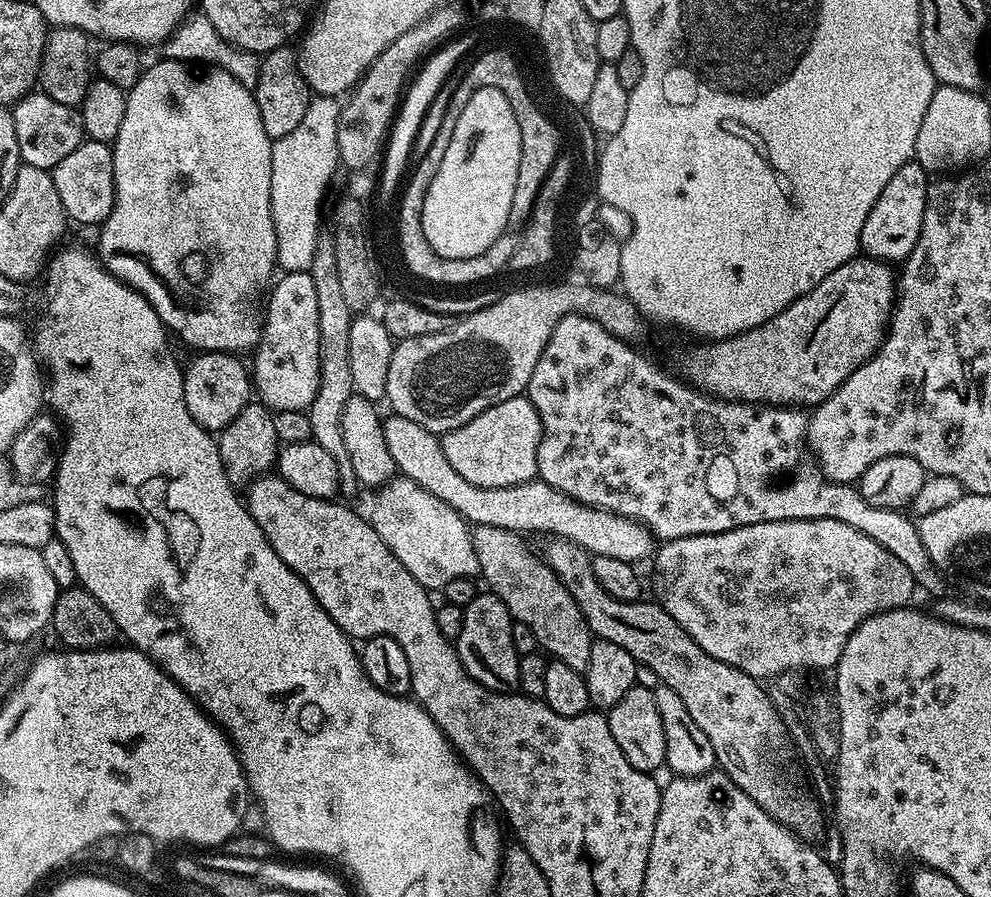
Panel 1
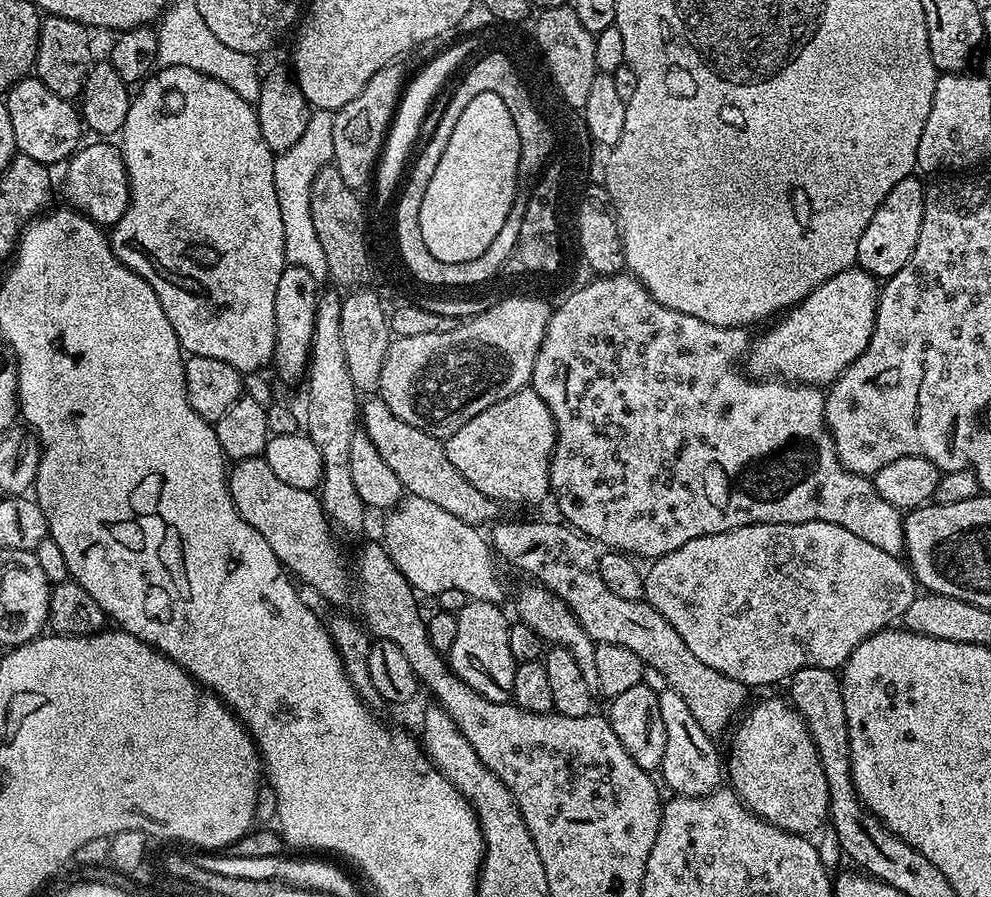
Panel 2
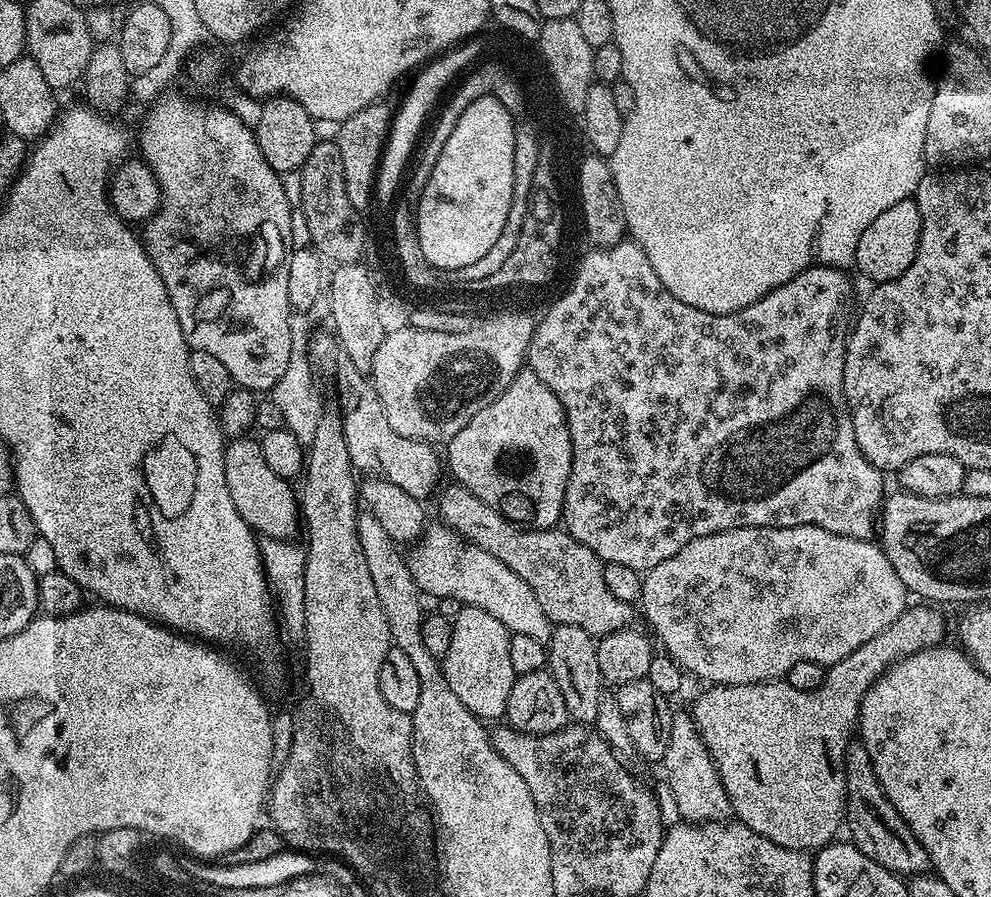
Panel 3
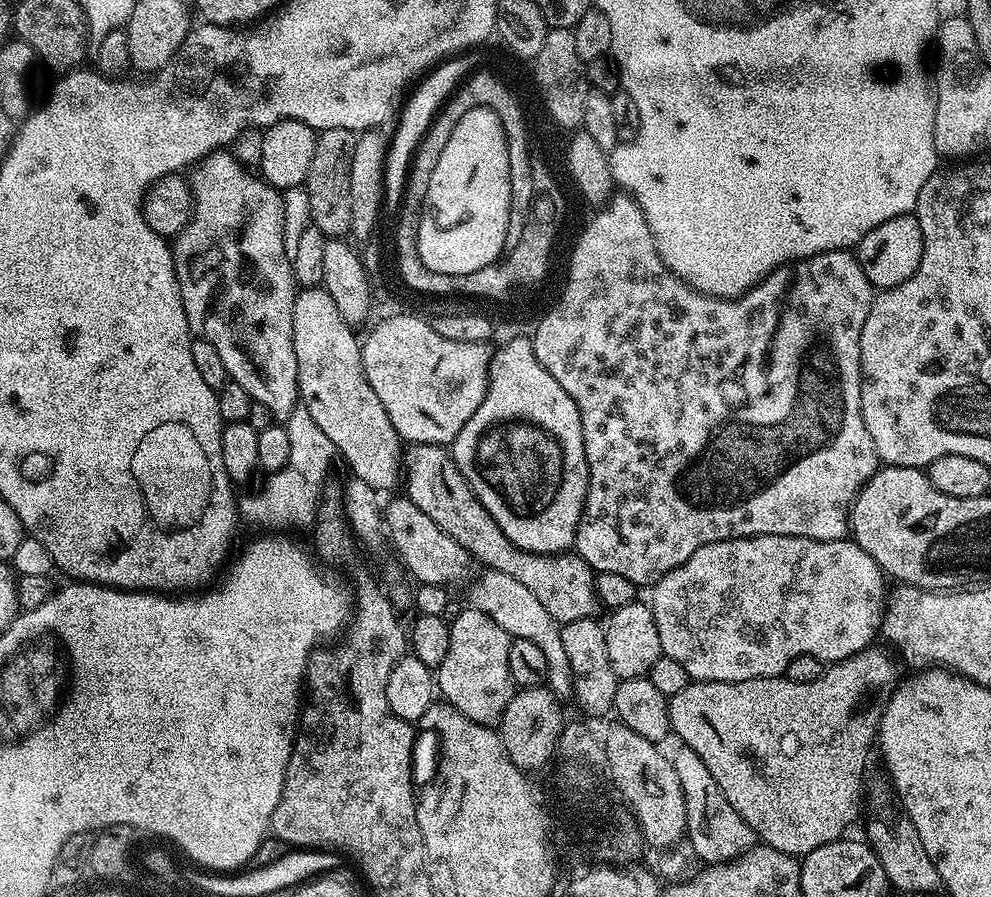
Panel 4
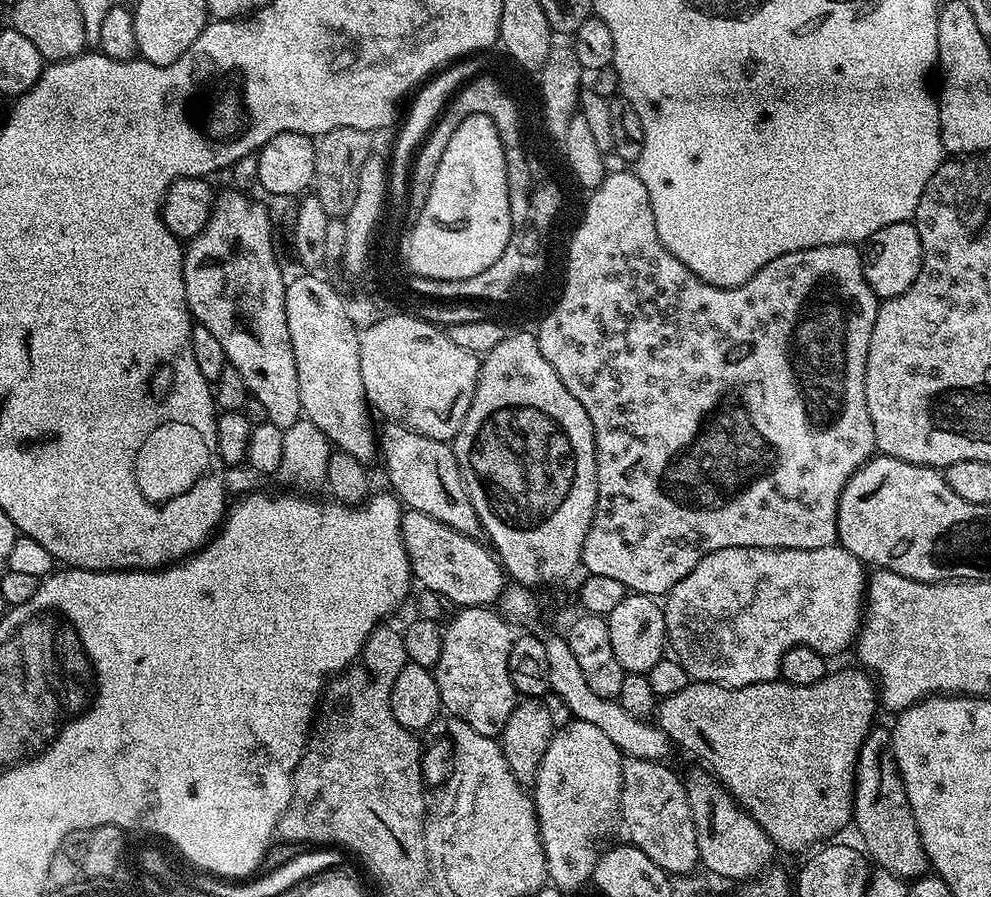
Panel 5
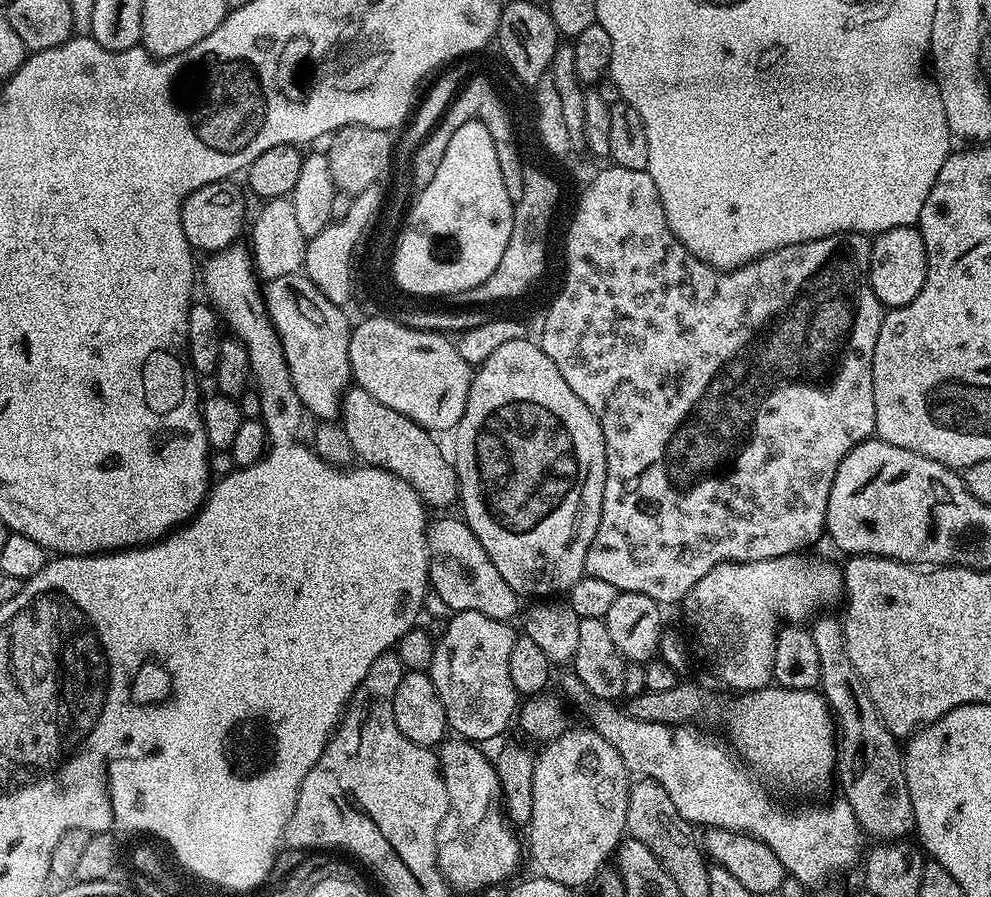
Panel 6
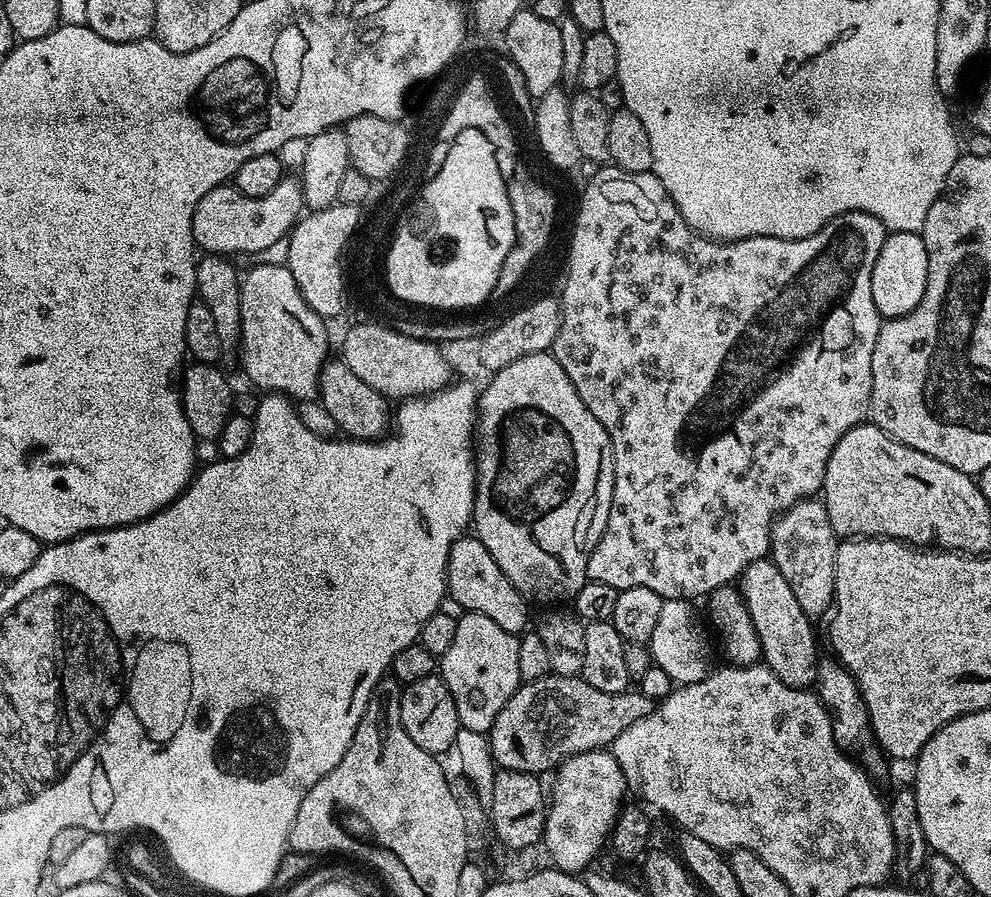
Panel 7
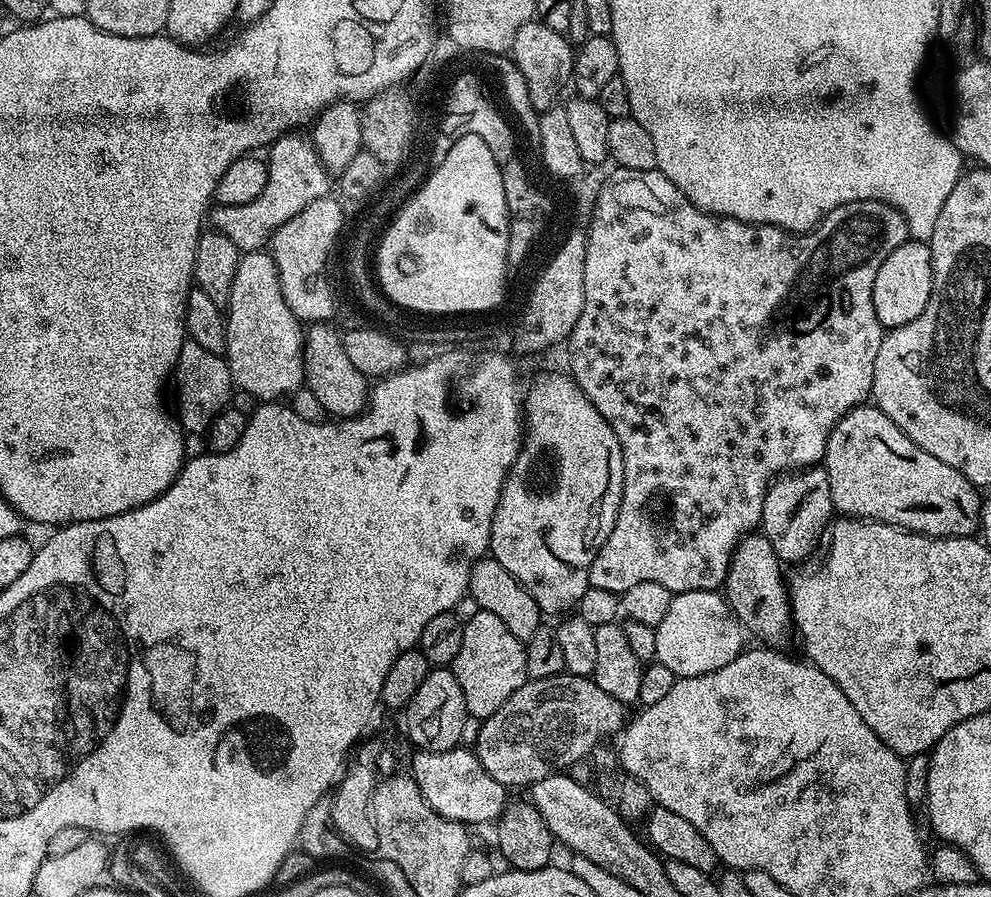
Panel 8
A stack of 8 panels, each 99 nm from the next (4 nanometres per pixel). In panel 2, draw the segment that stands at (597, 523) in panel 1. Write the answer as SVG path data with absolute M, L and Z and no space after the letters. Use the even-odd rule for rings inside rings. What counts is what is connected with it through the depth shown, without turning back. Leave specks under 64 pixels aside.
M382 399L365 400L368 401L365 404L363 401L358 412L362 430L370 442L374 442L378 454L382 454L386 466L398 474L398 482L407 495L426 498L426 502L442 506L442 510L454 514L454 518L462 518L462 522L467 524L488 526L499 517L496 515L502 511L501 505L482 494L478 486L470 486L470 482L466 482L466 478L454 470L454 462L450 462L441 437L432 436L426 430L418 430L418 426L410 426L410 422L402 422L402 418L398 418Z

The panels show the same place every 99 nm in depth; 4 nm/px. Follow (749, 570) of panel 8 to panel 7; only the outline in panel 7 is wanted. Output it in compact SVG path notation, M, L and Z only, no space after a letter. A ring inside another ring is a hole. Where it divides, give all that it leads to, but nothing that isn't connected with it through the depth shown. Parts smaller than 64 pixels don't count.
M771 558L755 560L738 577L738 591L748 607L754 630L760 639L763 663L786 686L811 689L820 672L822 653L816 645L813 621L802 610L802 606L798 606L798 598L794 598L794 590L790 590L790 582L786 582L782 570L778 570Z

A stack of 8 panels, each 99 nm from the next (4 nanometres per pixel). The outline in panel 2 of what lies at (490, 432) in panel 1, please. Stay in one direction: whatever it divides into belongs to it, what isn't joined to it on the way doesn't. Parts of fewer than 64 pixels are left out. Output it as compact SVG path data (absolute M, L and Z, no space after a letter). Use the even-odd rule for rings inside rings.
M530 386L520 388L510 398L494 402L494 406L470 418L443 445L450 462L454 462L454 470L470 486L478 486L482 494L501 505L536 504L549 495L548 467L556 445L556 427L546 402Z

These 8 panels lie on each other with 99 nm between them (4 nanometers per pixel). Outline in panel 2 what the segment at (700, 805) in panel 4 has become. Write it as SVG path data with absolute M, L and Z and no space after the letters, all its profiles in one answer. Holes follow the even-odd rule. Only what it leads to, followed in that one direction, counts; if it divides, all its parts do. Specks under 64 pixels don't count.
M668 687L658 695L658 714L662 718L662 726L666 726L666 754L662 754L658 772L673 788L671 791L677 796L705 796L721 787L722 752L716 749L717 741L698 726L698 718L694 718L694 714L690 714L690 706L686 706L686 698Z

